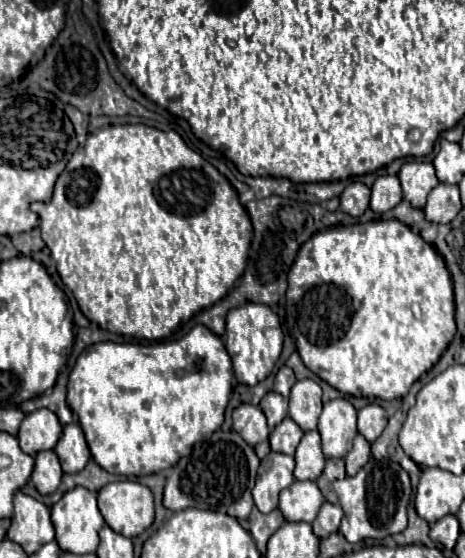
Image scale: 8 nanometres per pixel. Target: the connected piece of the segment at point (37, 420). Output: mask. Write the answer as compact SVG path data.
M37 409L23 419L17 439L21 449L27 455L35 457L39 451L53 449L57 439L61 437L61 431L63 427L55 413L51 413L49 409Z

